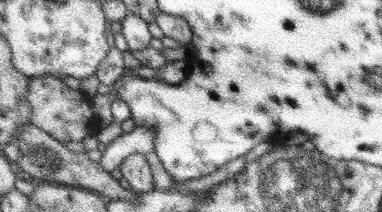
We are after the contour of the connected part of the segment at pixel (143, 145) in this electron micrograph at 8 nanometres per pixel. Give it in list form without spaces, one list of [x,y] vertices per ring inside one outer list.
[[[138,126],[128,132],[118,136],[116,140],[107,145],[103,151],[102,159],[98,163],[109,173],[116,170],[131,154],[151,154],[155,150],[154,132]]]

